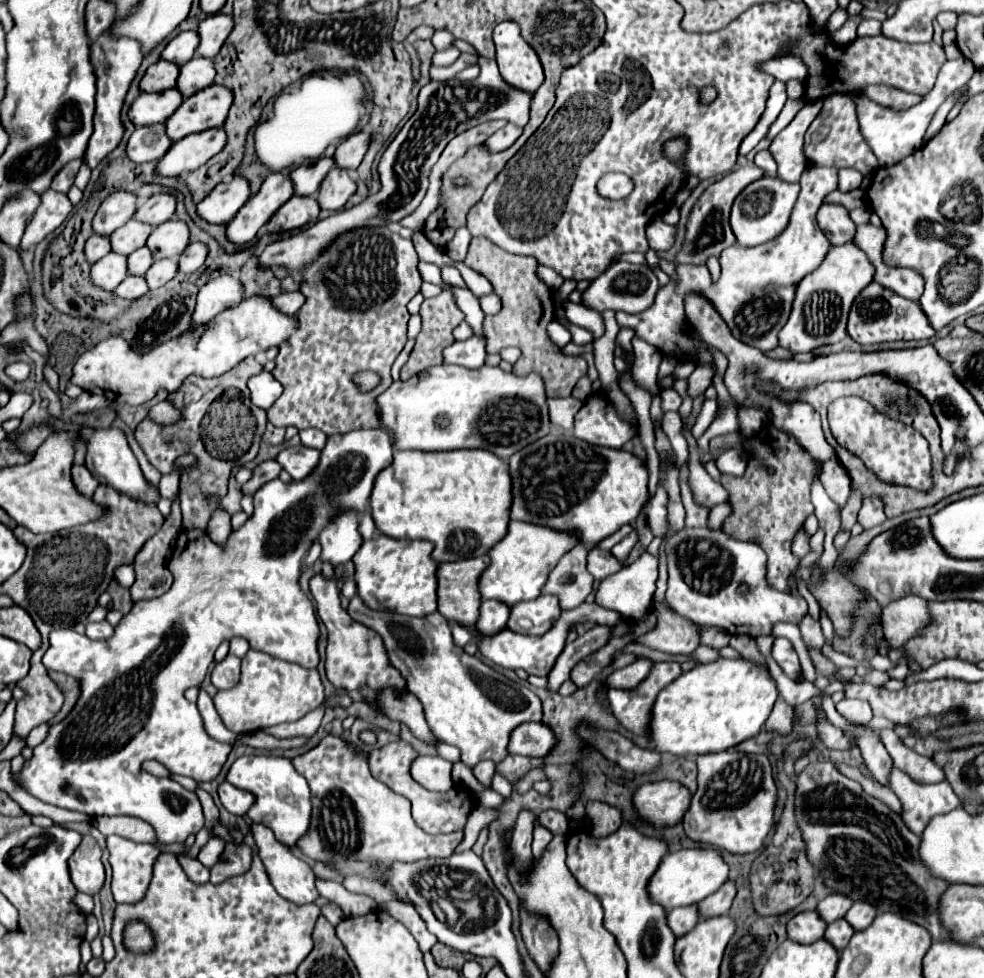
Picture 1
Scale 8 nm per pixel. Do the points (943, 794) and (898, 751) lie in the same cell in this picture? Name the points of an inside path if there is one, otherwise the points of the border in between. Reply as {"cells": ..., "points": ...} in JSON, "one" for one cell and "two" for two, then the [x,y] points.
{"cells":"two","points":[[893,765],[921,783],[938,783],[943,782],[945,779]]}

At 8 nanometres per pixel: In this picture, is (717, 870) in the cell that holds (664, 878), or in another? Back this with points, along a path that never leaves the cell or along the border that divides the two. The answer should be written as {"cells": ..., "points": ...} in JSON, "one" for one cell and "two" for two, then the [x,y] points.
{"cells":"one","points":[[690,873]]}

